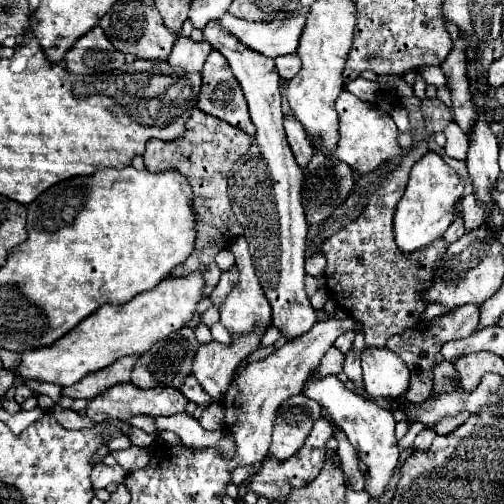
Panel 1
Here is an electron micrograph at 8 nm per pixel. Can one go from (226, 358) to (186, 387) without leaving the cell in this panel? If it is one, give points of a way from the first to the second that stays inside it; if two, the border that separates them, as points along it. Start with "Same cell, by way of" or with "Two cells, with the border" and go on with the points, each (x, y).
Two cells, with the border (193, 374), (202, 386), (202, 389), (212, 396), (213, 401)

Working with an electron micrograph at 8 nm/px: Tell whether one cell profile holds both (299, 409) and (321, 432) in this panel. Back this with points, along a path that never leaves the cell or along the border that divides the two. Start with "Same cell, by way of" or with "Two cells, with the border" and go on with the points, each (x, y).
Two cells, with the border (270, 455), (279, 460), (293, 457), (304, 446), (306, 439), (312, 432), (314, 423), (321, 417)

